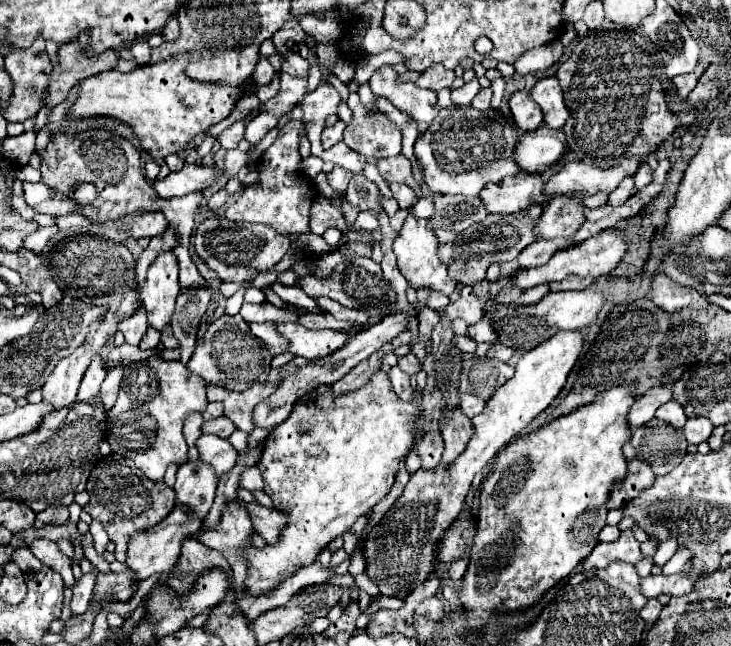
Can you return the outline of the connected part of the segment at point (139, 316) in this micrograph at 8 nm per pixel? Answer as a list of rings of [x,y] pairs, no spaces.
[[[141,307],[133,317],[127,317],[119,323],[119,331],[125,337],[125,343],[129,345],[139,345],[143,333],[147,331],[147,317],[145,317],[145,309]]]

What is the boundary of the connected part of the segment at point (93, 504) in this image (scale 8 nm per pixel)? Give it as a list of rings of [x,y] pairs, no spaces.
[[[111,453],[95,465],[87,481],[87,493],[91,495],[91,501],[85,505],[85,511],[103,523],[109,539],[117,545],[115,557],[121,563],[125,563],[127,541],[133,529],[147,529],[163,521],[175,507],[175,493],[171,487],[167,487],[163,481],[151,481],[133,465],[131,459],[121,457],[119,453]]]

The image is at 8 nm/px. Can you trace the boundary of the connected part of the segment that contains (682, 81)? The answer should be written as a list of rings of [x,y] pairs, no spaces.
[[[697,65],[697,69],[693,71],[693,75],[683,75],[683,77],[671,79],[671,83],[673,83],[673,87],[675,87],[675,93],[677,93],[677,101],[687,101],[689,93],[693,91],[693,87],[695,87],[695,83],[697,83],[697,79],[701,77],[703,71],[705,71],[705,69],[703,69],[701,65]]]

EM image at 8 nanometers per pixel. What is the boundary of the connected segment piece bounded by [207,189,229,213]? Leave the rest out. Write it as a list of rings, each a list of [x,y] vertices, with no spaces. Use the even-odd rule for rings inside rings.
[[[221,189],[221,191],[217,191],[217,193],[213,193],[211,195],[211,199],[209,199],[209,209],[213,211],[213,213],[219,213],[221,209],[223,209],[223,205],[225,205],[225,201],[227,201],[227,191],[225,189]]]

